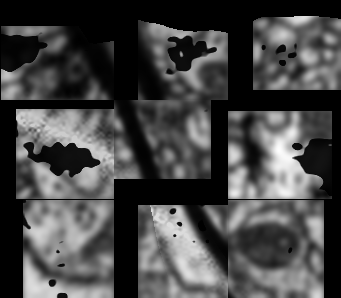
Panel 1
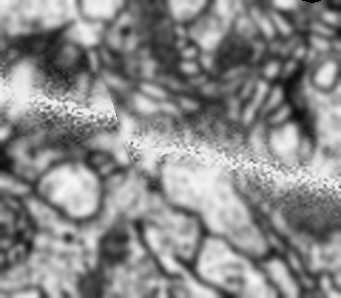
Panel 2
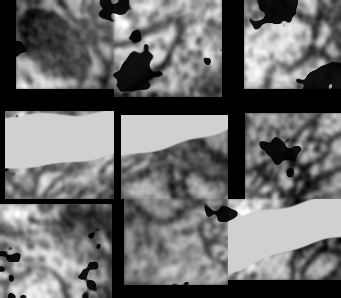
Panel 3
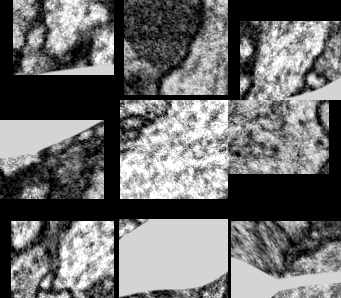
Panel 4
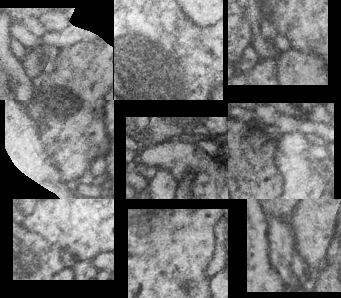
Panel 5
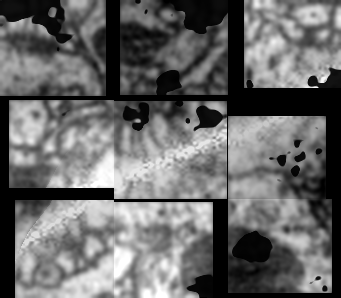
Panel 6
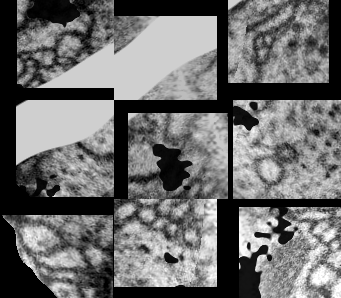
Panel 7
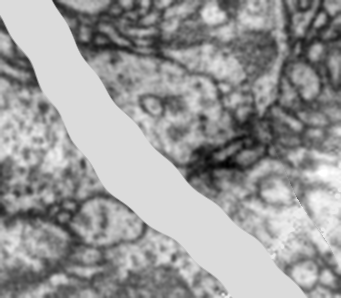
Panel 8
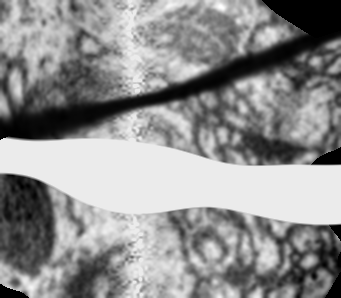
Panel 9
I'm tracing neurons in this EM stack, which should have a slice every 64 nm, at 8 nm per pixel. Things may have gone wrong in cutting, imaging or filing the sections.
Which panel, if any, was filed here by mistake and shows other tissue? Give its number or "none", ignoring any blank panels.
4

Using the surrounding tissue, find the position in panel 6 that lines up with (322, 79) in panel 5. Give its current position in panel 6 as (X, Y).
(251, 177)

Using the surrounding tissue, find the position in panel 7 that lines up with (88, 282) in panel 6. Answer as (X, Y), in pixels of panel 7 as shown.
(21, 46)

